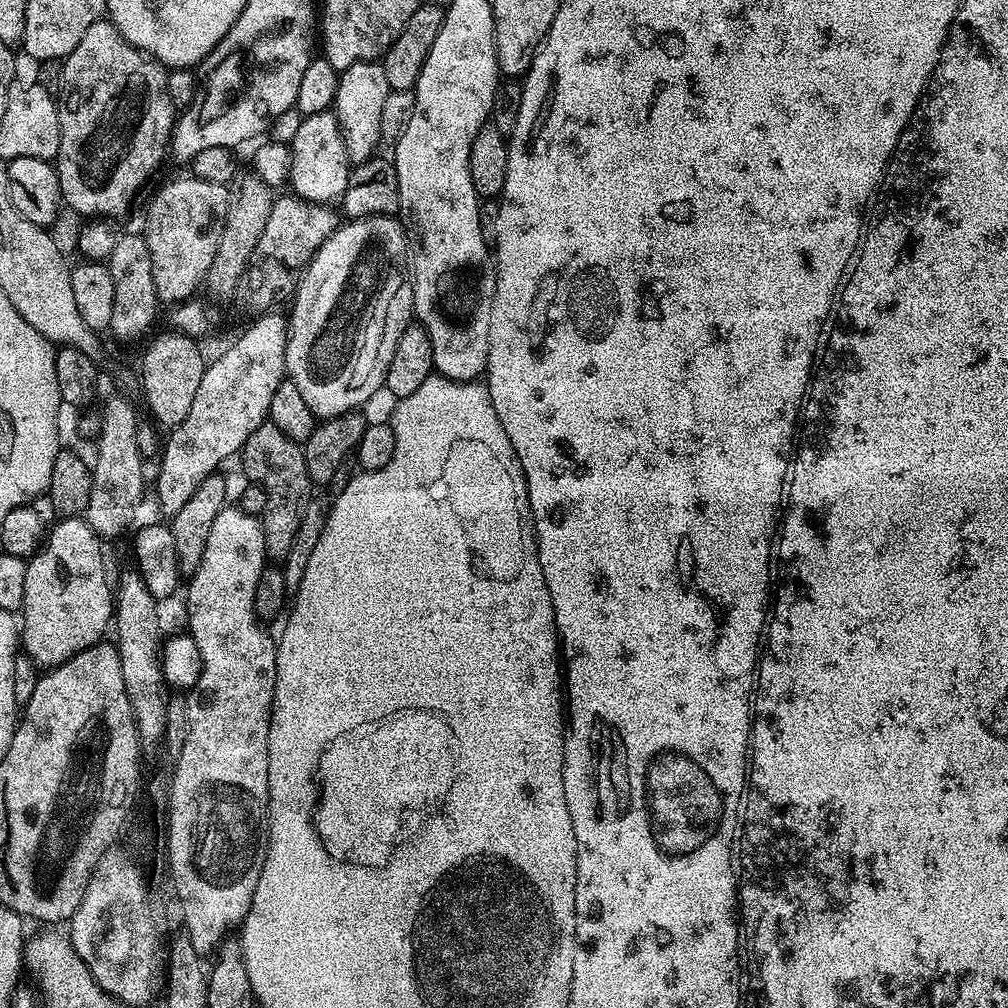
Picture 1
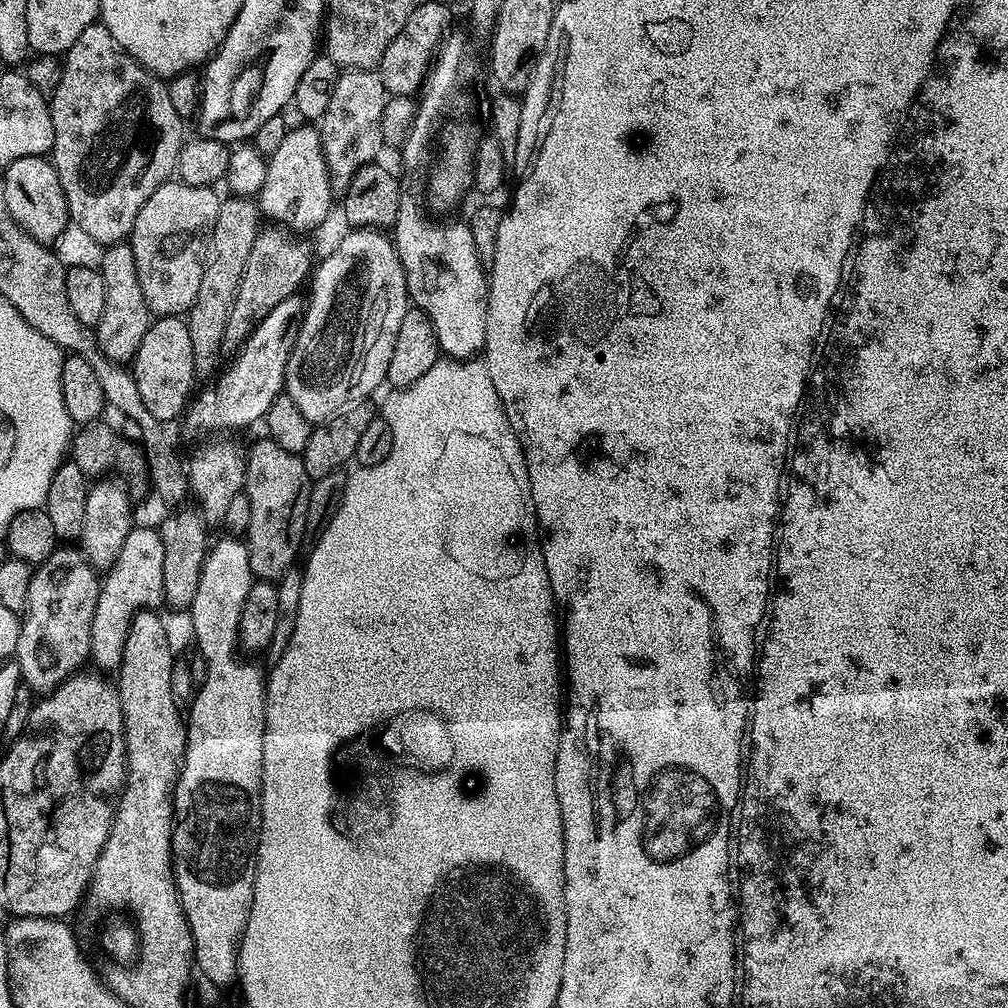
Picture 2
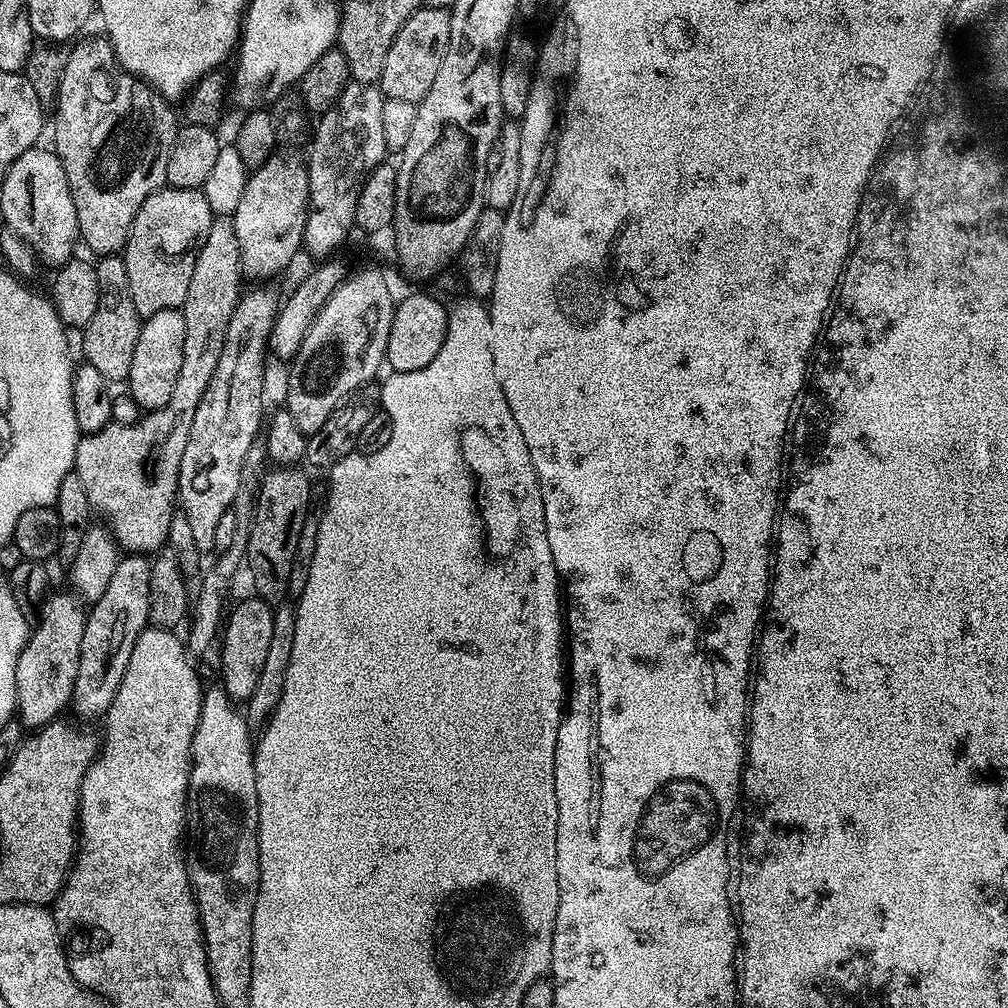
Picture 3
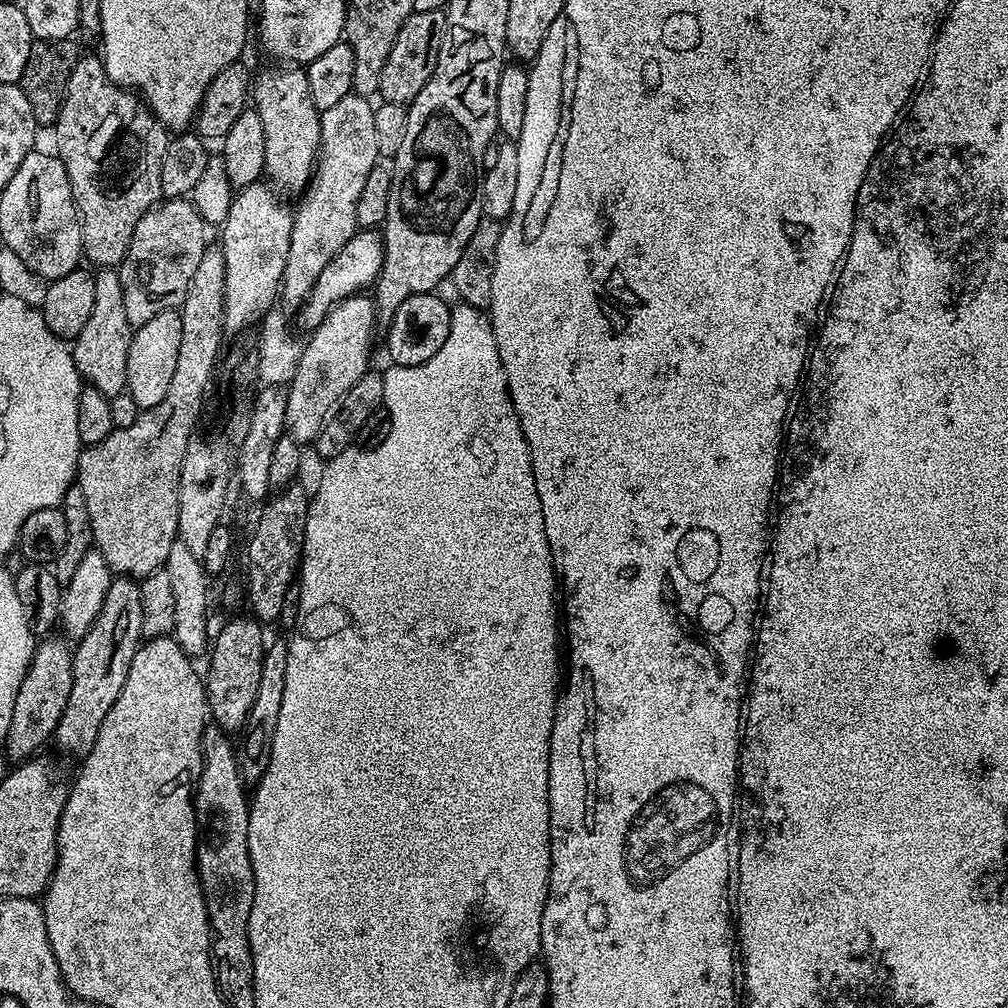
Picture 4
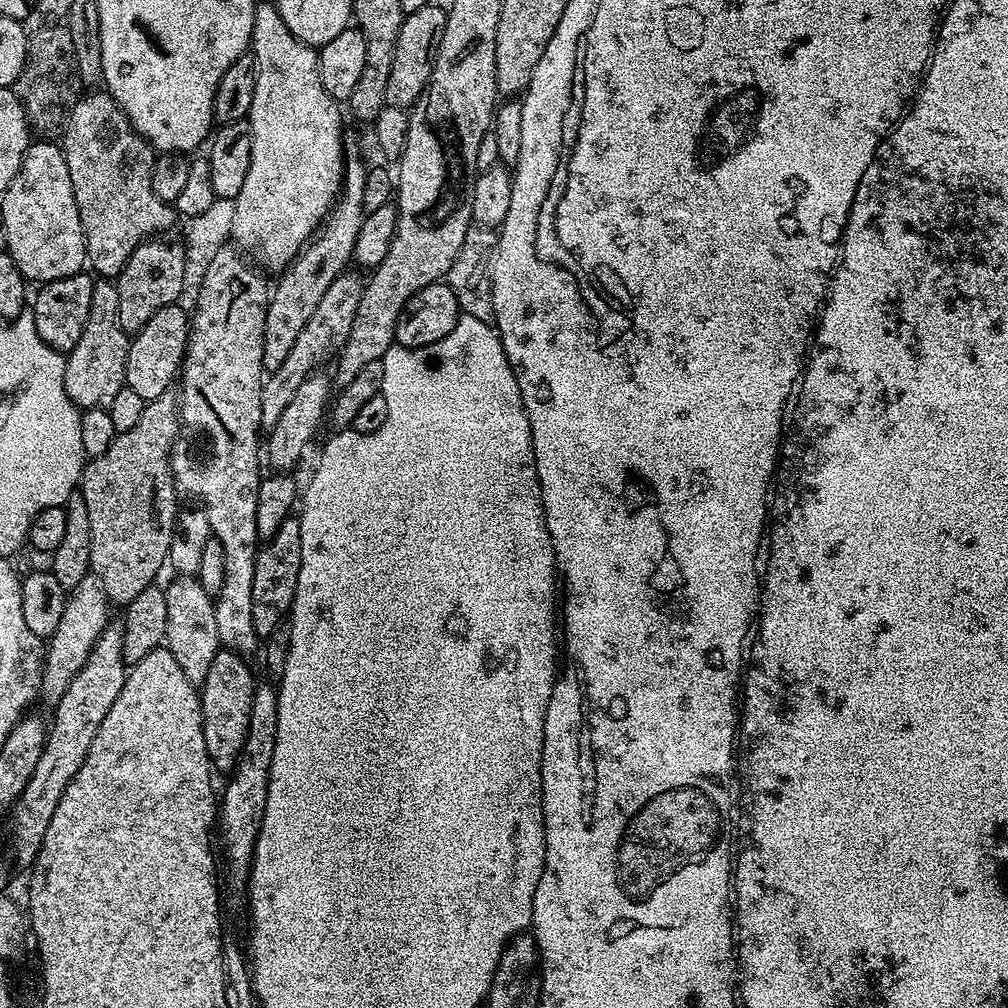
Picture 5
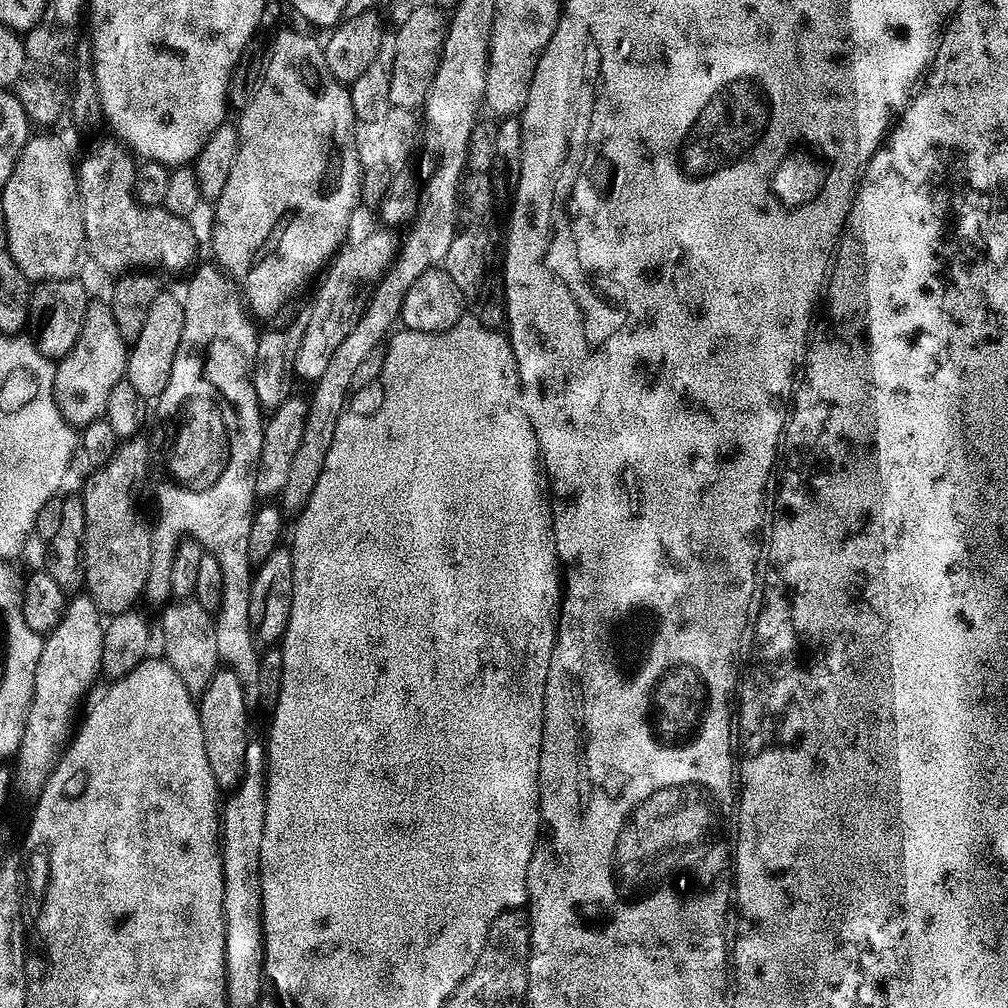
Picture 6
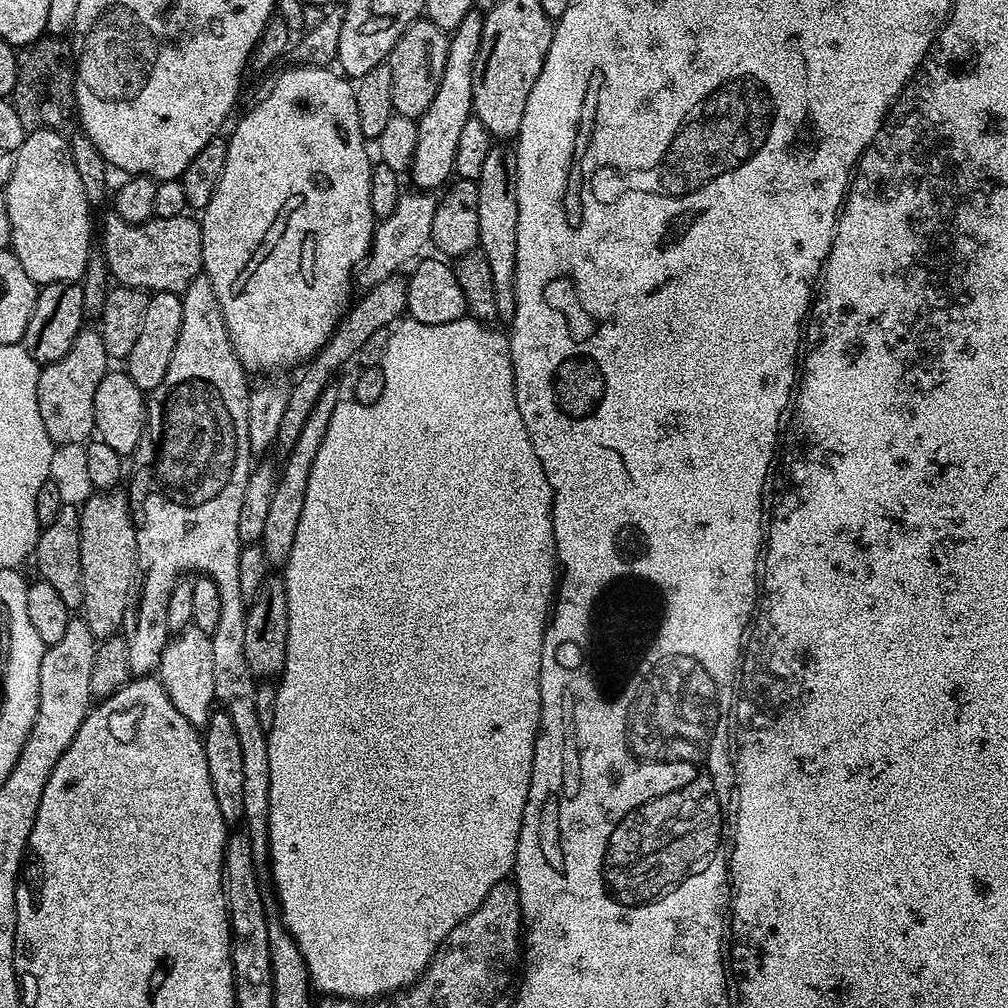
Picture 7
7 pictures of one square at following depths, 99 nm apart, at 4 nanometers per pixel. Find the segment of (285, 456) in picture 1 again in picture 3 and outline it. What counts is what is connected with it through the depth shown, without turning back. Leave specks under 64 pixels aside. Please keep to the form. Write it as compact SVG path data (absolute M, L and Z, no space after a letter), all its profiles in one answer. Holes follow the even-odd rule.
M276 466L260 480L260 489L254 495L252 525L248 539L246 572L252 575L255 595L275 606L285 599L288 583L292 580L292 567L296 564L296 547L304 532L304 515L312 500L309 473L300 466Z

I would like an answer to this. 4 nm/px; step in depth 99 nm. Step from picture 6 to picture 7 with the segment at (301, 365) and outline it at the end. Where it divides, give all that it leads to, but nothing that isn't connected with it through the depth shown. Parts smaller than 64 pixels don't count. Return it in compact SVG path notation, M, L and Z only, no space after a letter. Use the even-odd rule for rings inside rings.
M428 190L411 191L401 191L398 206L394 206L394 214L390 214L375 225L372 234L372 250L362 265L362 271L358 276L359 283L361 280L366 284L365 286L373 286L390 278L391 275L399 273L403 269L403 264L411 265L421 255L419 252L424 247L426 249L429 247L437 197Z

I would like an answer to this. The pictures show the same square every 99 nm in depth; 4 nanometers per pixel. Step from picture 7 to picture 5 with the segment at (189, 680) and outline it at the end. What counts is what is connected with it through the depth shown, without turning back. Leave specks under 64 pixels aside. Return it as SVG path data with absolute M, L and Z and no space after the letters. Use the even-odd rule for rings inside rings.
M177 575L164 589L166 594L166 634L164 644L170 654L182 666L182 674L192 684L203 684L206 673L210 671L210 662L214 662L216 653L221 651L218 634L216 604L210 594L206 594L200 581L195 577Z

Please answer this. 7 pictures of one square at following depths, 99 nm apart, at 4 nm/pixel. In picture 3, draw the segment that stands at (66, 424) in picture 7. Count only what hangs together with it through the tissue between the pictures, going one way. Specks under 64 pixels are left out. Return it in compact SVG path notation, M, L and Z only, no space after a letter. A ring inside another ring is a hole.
M123 255L102 256L95 261L98 274L98 310L94 318L82 329L84 336L83 359L102 373L110 382L127 381L130 362L134 359L134 346L138 342L142 317L134 310L134 298L130 298L130 281L126 279L126 262Z

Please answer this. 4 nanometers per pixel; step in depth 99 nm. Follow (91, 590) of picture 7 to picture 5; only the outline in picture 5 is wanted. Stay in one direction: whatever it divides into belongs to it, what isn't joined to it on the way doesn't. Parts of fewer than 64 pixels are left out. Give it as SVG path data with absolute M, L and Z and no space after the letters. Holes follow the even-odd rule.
M167 391L162 393L158 399L145 403L144 409L142 410L142 418L138 418L138 423L130 426L130 430L117 432L114 442L110 442L110 450L106 450L106 454L93 456L85 463L84 475L80 478L78 491L82 494L82 498L86 498L86 510L90 514L90 562L88 563L88 567L91 575L96 577L105 595L108 596L109 601L113 605L120 604L119 606L127 606L130 602L134 602L134 598L138 598L138 594L142 594L142 590L146 590L155 585L158 570L165 567L168 559L168 551L170 550L170 538L172 537L172 530L178 515L178 507L176 508L178 493L171 481L172 465L170 461L172 458L172 443L176 441L176 437L179 435L180 410L178 400L171 391Z

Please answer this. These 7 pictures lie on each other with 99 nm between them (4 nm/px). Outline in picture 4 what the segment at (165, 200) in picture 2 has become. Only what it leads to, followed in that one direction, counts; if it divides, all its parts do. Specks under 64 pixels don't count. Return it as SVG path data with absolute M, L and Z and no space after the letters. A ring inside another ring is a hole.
M164 198L151 208L134 226L134 234L130 238L130 246L124 255L124 261L118 265L122 282L122 306L126 306L126 318L133 329L141 328L154 314L171 312L179 309L186 298L186 290L190 290L190 278L194 278L194 270L198 270L198 262L202 262L202 254L206 247L204 241L206 225L198 210L188 198Z

